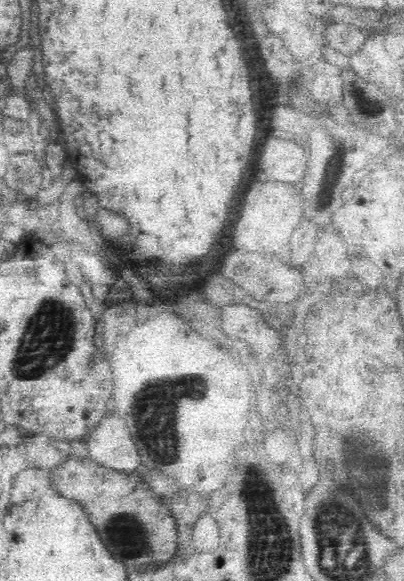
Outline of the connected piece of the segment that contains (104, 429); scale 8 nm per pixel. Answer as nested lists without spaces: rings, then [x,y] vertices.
[[[109,411],[95,431],[84,440],[89,455],[95,463],[115,469],[115,471],[133,471],[139,465],[136,445],[131,441],[125,420]]]

